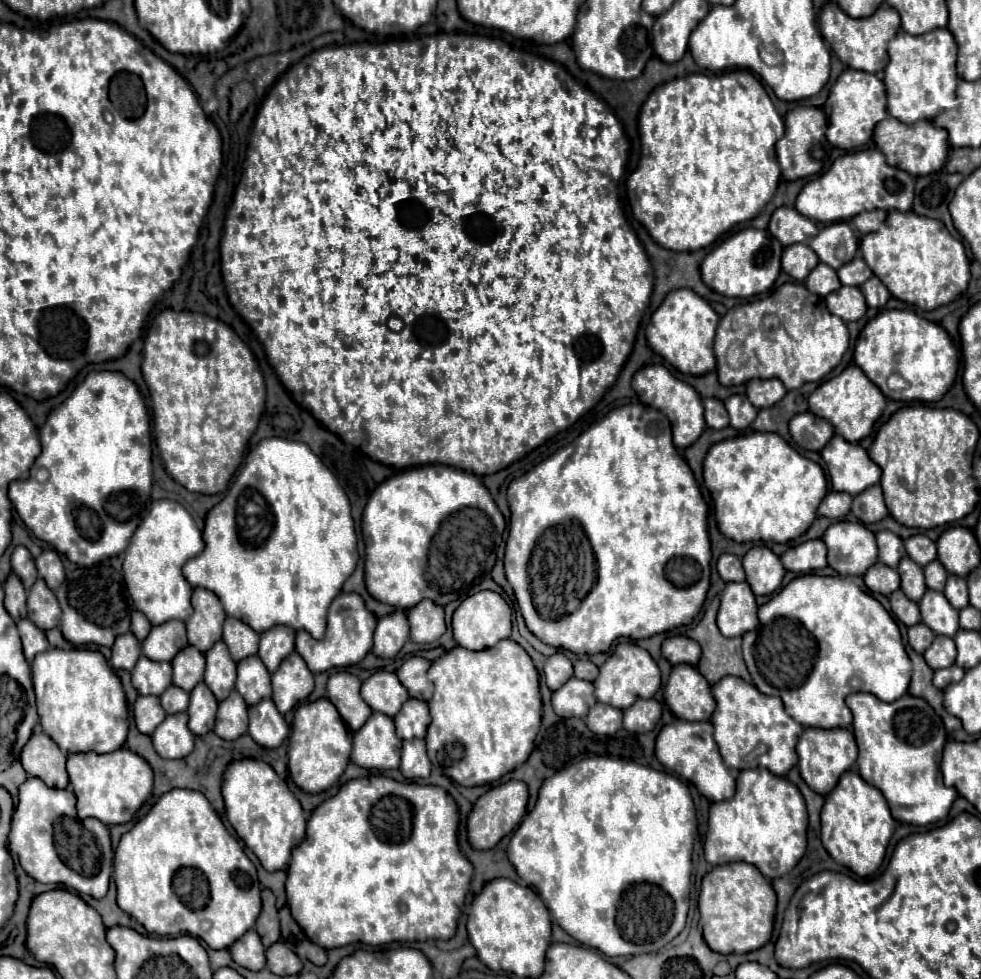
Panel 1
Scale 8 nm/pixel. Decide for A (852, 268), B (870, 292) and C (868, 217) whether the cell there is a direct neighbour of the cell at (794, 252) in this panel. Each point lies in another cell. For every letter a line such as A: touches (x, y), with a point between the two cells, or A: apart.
A: apart
B: apart
C: apart

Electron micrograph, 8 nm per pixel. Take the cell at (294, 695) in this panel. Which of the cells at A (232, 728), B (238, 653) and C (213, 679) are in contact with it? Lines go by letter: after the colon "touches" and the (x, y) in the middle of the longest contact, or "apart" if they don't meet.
A: apart
B: apart
C: apart

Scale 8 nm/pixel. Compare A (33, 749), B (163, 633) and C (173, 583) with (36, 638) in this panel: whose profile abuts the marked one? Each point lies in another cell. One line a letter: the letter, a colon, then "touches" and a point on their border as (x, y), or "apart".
A: apart
B: apart
C: apart

